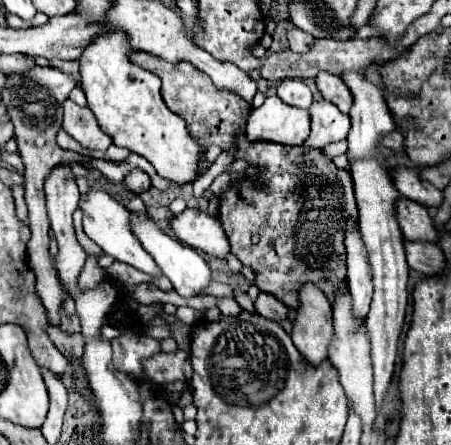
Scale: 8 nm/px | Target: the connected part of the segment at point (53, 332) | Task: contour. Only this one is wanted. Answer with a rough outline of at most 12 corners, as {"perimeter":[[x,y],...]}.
{"perimeter":[[48,325],[46,332],[67,358],[79,359],[84,352],[81,333],[72,336]]}

